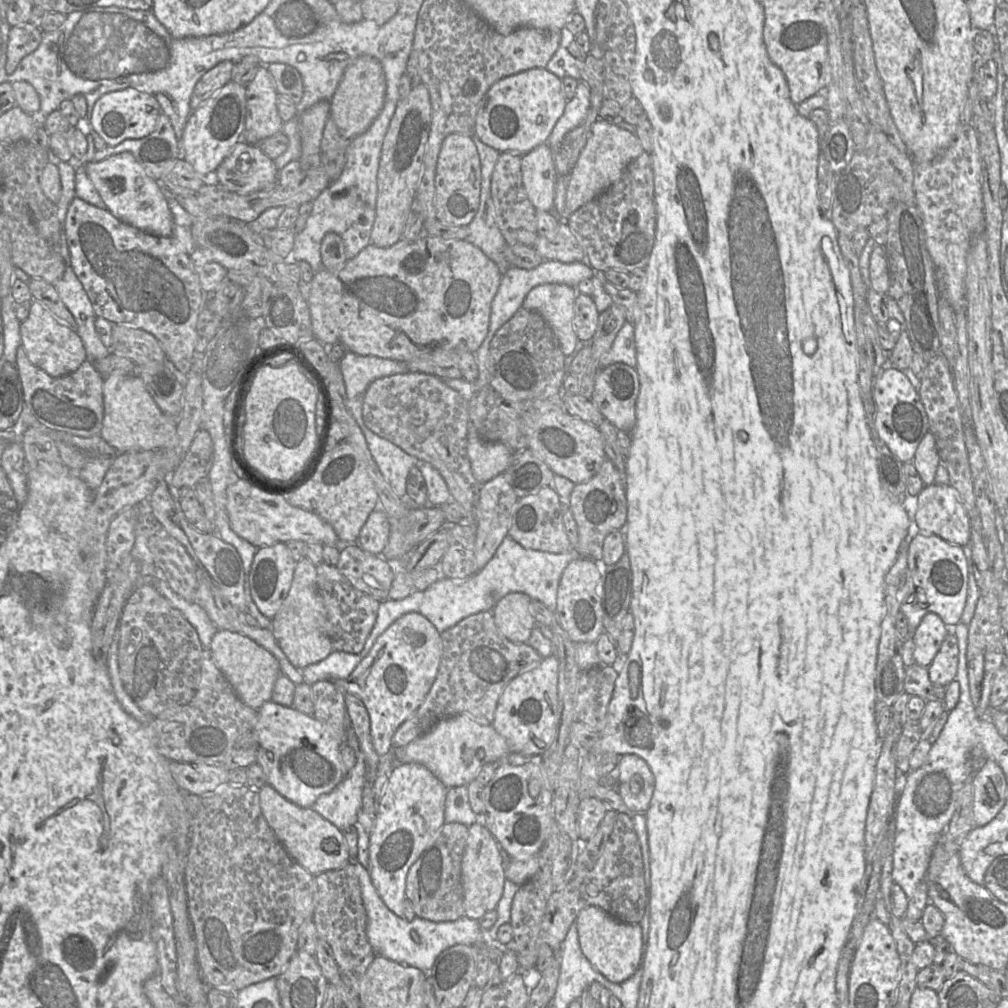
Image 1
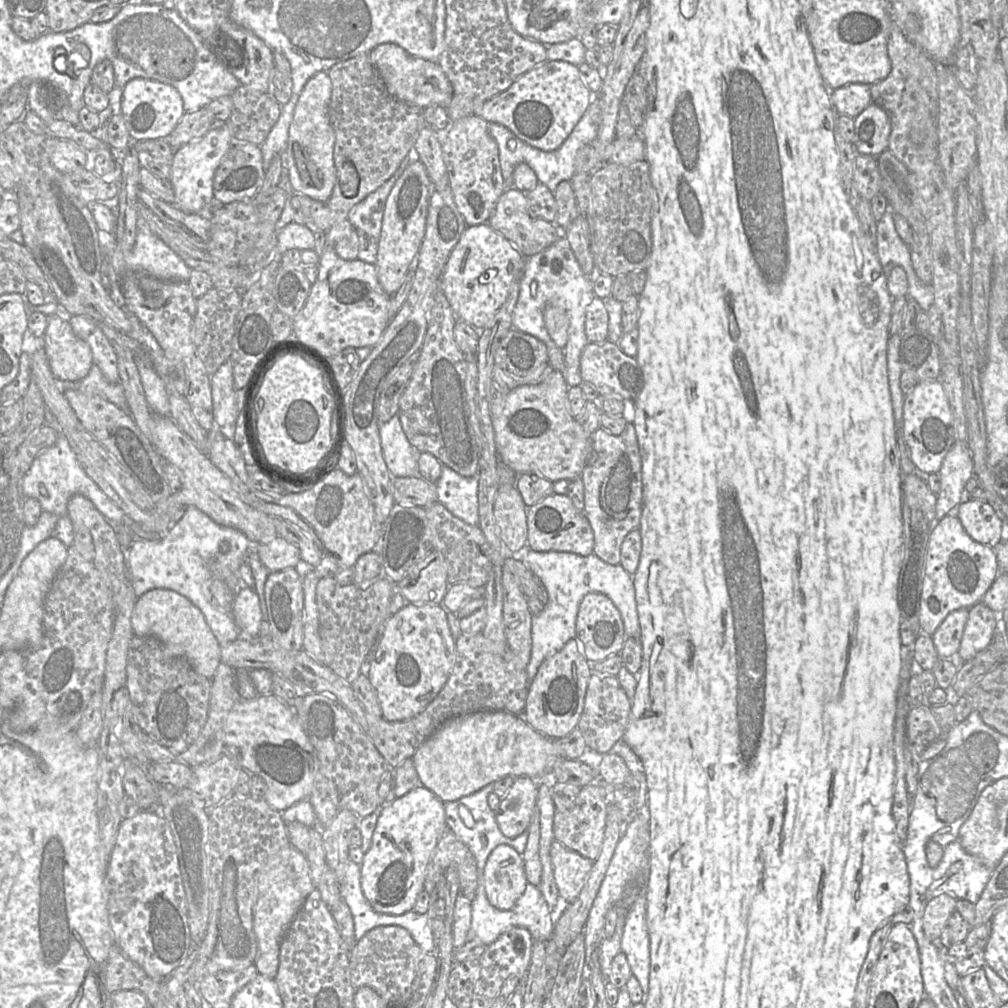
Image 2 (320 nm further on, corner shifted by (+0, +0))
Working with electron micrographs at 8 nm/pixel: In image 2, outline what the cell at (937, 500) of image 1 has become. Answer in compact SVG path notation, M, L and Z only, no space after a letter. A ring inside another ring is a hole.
M971 499L958 504L957 518L975 541L995 547L1001 540L1003 520L986 501Z

